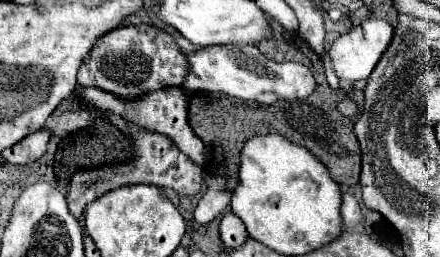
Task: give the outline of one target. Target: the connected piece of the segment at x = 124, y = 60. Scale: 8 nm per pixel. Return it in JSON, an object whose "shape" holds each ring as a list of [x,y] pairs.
{"shape":[[[149,24],[121,26],[105,34],[93,52],[83,60],[77,80],[83,88],[99,88],[123,100],[137,100],[149,92],[163,88],[181,88],[189,72],[185,52],[175,44],[173,36]]]}

